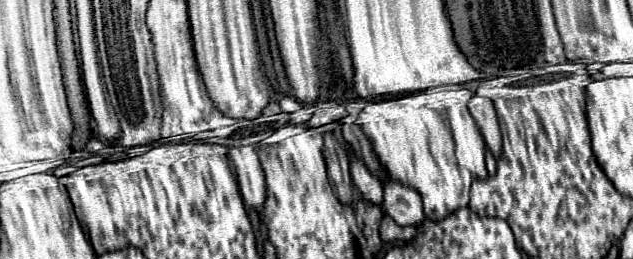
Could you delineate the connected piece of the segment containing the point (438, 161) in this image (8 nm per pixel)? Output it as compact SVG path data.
M463 83L429 87L417 93L402 93L403 97L396 98L397 95L394 95L394 99L387 101L371 101L355 121L361 127L361 131L369 137L373 151L377 153L377 159L381 161L388 177L413 187L421 195L423 211L429 219L443 219L443 215L467 207L471 183L475 179L487 179L483 159L485 141L467 109L467 101L473 97L473 93L469 89L452 84Z

